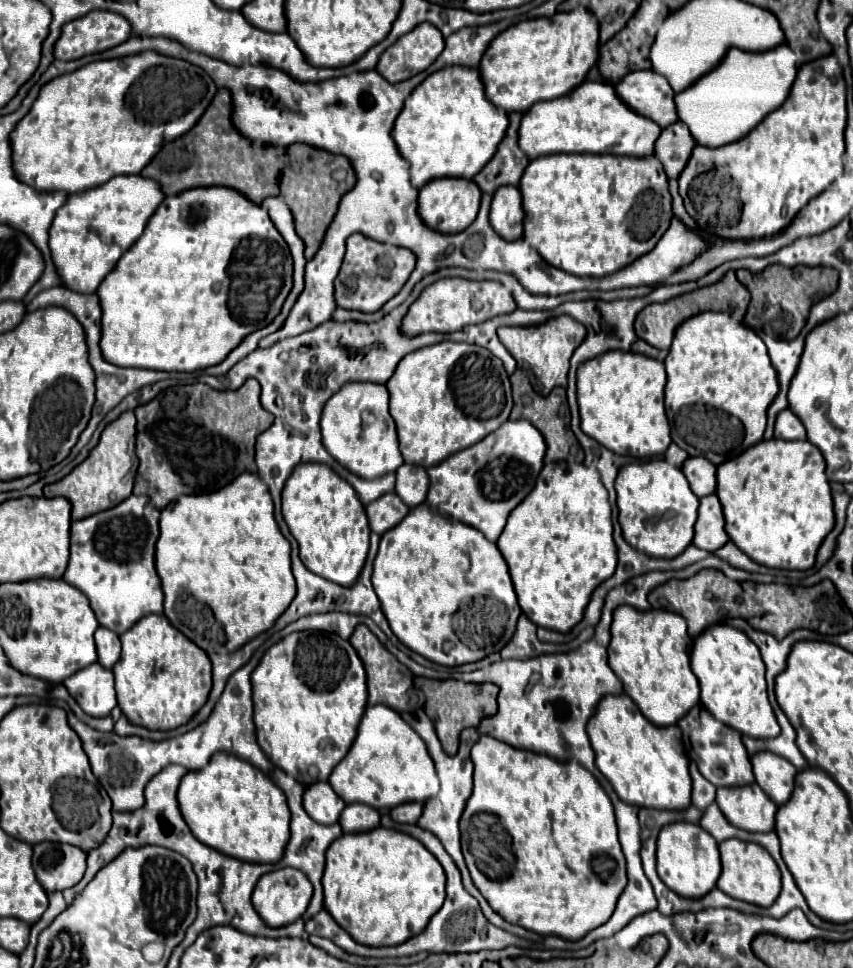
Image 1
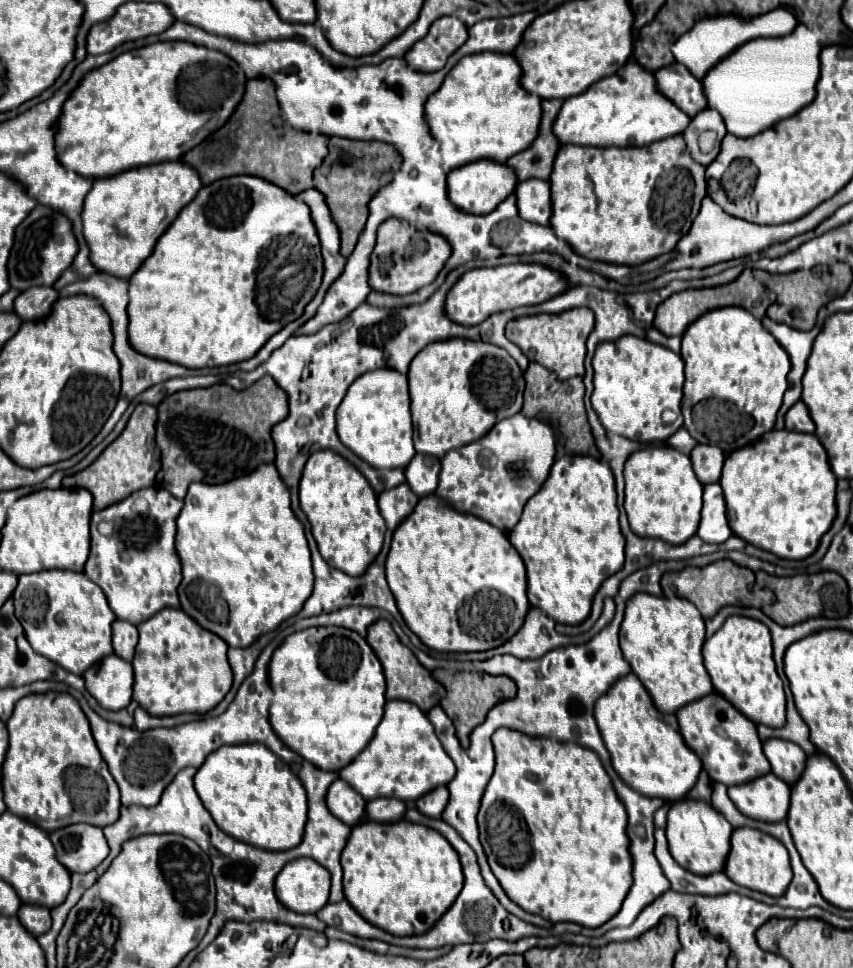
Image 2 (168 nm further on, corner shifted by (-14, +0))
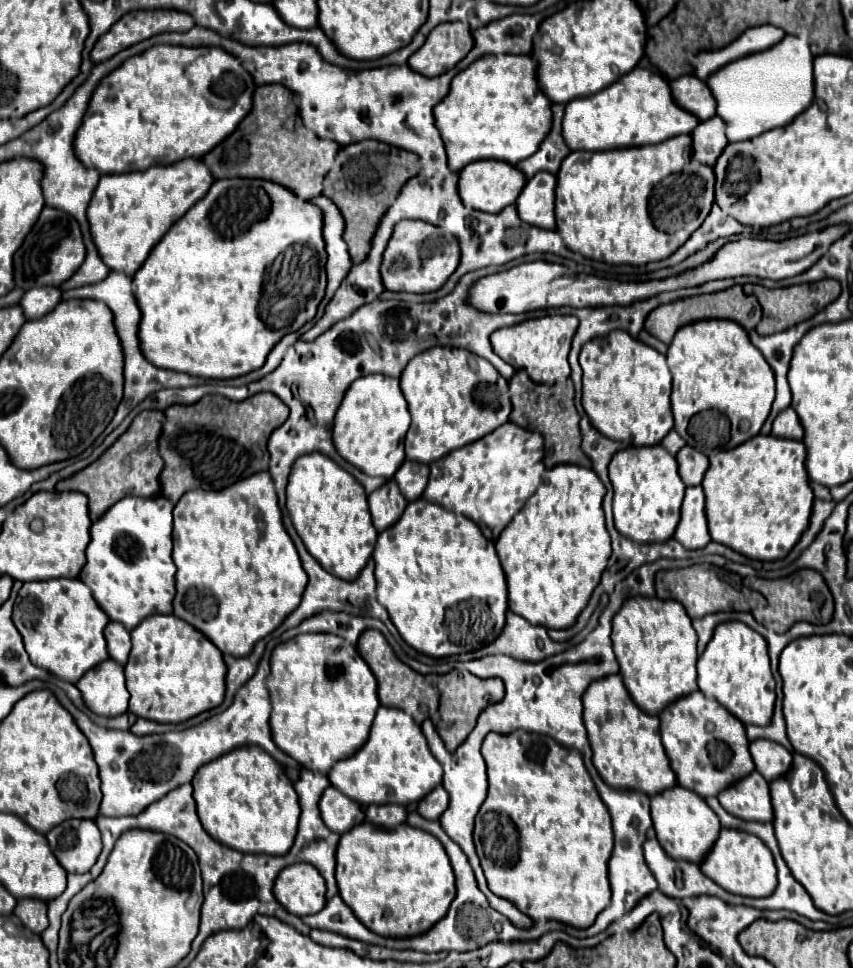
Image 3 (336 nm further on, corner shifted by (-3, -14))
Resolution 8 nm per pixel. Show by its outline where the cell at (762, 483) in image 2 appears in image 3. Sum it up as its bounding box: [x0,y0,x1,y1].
[702,435,814,561]

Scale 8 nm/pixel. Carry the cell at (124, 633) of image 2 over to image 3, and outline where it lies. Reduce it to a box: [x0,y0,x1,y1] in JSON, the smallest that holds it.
[104,623,130,665]

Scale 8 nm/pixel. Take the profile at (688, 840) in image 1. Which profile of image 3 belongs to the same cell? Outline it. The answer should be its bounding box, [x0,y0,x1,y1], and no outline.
[652,785,720,865]

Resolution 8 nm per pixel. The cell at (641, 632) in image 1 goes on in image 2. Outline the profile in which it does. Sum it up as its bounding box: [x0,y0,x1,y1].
[619,593,713,713]

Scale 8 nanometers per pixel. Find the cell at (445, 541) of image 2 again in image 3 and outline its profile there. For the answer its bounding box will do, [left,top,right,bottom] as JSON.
[372,499,508,659]

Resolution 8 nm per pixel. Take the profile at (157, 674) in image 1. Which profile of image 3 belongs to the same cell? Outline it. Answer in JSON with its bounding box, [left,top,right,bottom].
[124,615,226,723]

